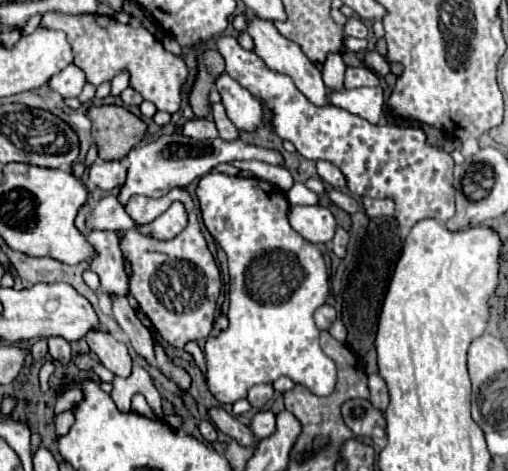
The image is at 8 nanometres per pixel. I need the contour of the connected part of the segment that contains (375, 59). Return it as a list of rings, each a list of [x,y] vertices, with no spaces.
[[[366,52],[364,54],[364,62],[366,64],[370,64],[376,72],[378,72],[378,76],[386,76],[386,74],[390,74],[390,66],[388,66],[388,62],[378,54],[378,52]]]

